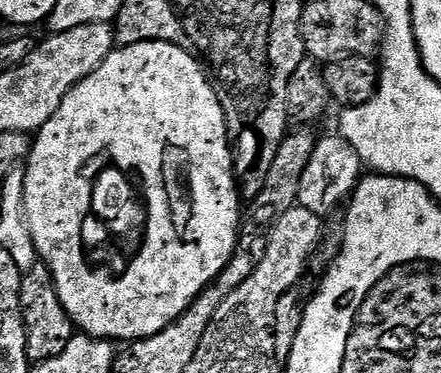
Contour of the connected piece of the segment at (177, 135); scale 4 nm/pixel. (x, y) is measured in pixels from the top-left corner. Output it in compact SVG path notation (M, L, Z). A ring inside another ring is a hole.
M139 42L114 47L109 57L83 78L83 82L76 84L67 98L63 98L59 110L55 110L55 114L51 114L49 121L35 134L23 164L25 217L40 263L51 270L67 314L84 335L110 342L146 340L179 319L197 301L202 290L217 279L237 248L243 219L243 200L241 204L237 180L233 177L233 160L235 153L229 139L229 128L225 125L221 99L217 97L206 69L178 44Z

